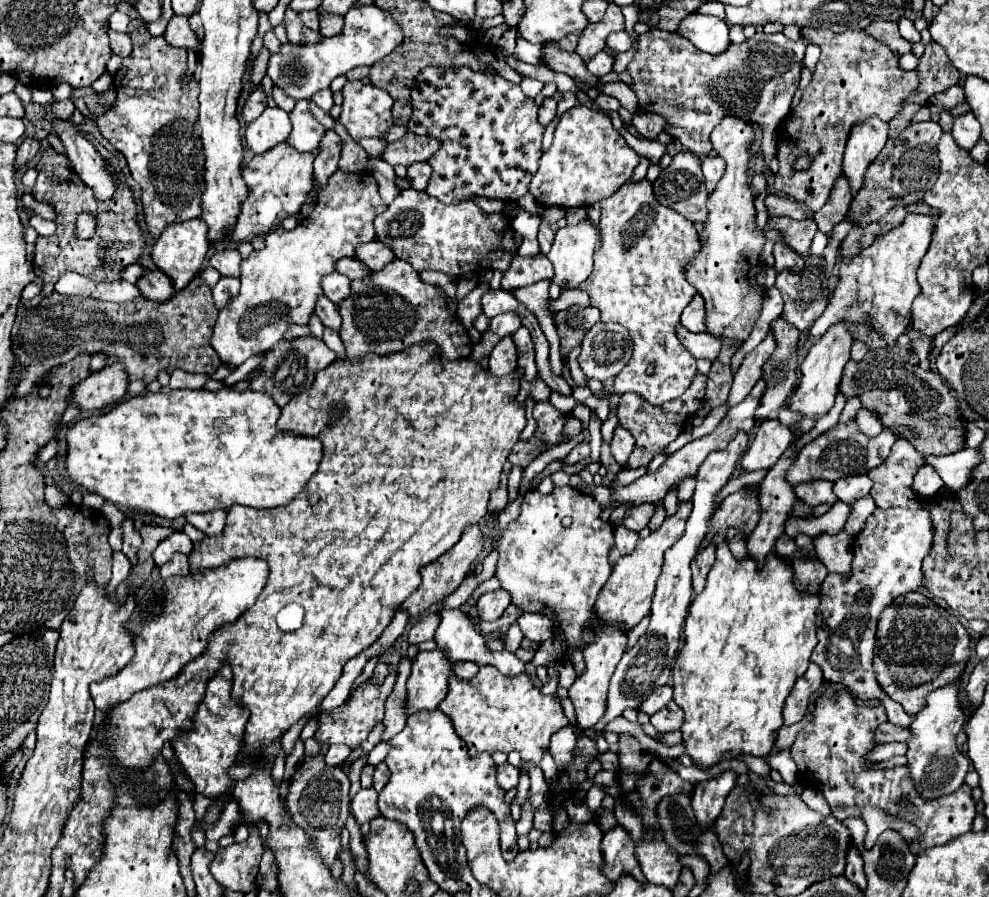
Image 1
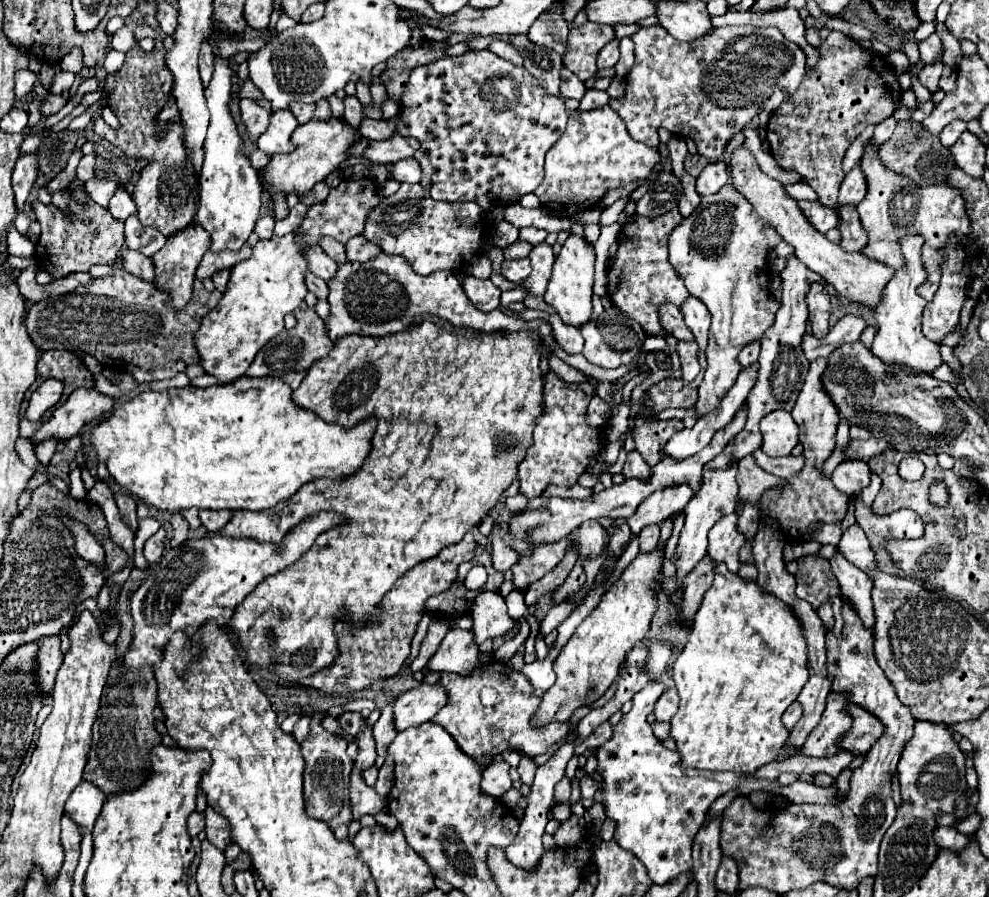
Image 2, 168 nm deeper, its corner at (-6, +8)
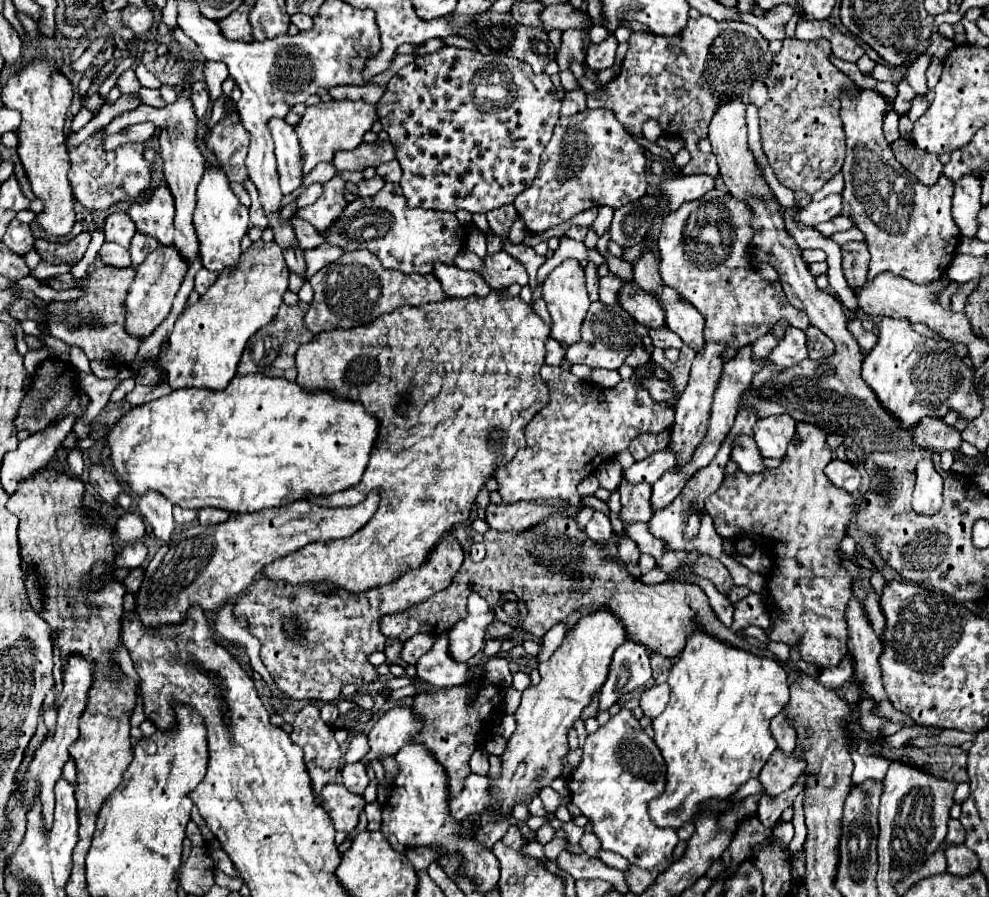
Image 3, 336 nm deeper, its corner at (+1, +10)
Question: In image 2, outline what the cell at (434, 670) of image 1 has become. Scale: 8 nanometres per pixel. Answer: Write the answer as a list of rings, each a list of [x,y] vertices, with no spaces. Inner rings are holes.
[[[420,683],[416,689],[402,693],[394,701],[394,729],[404,731],[414,725],[432,721],[446,703],[446,691],[440,685]]]

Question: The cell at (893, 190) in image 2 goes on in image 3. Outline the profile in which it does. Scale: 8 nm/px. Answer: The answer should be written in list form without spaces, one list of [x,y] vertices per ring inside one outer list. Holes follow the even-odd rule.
[[[859,91],[855,99],[843,95],[841,99],[841,119],[847,135],[847,157],[843,163],[843,177],[845,177],[845,189],[843,189],[843,209],[841,215],[849,217],[853,221],[853,227],[865,233],[865,241],[869,245],[871,263],[869,263],[869,279],[877,273],[891,271],[893,275],[899,275],[903,279],[909,279],[917,285],[929,285],[931,281],[937,281],[945,275],[949,263],[953,261],[953,253],[957,249],[957,243],[961,239],[959,225],[953,219],[951,213],[951,197],[953,197],[953,181],[949,177],[941,175],[939,181],[931,187],[917,181],[889,151],[889,143],[883,137],[883,113],[885,113],[885,99],[877,95],[875,91]]]

